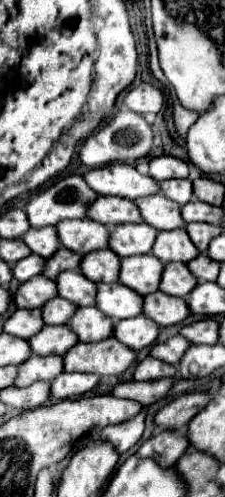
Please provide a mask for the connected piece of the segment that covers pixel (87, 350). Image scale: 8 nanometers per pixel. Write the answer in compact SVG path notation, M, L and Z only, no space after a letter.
M114 337L96 343L76 343L64 355L64 371L120 375L136 359L136 351L122 345Z

